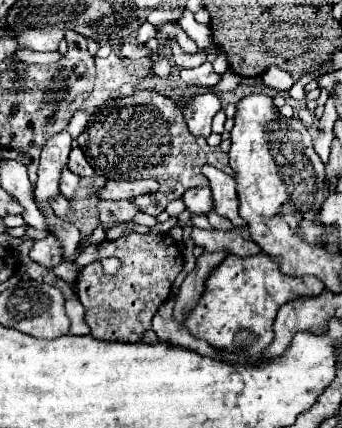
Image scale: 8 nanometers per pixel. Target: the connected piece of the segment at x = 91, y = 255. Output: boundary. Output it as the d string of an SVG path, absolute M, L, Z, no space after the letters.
M92 244L86 250L81 252L75 263L78 264L79 266L84 267L95 260L100 260L100 257L98 256L97 253L99 245L100 244Z

